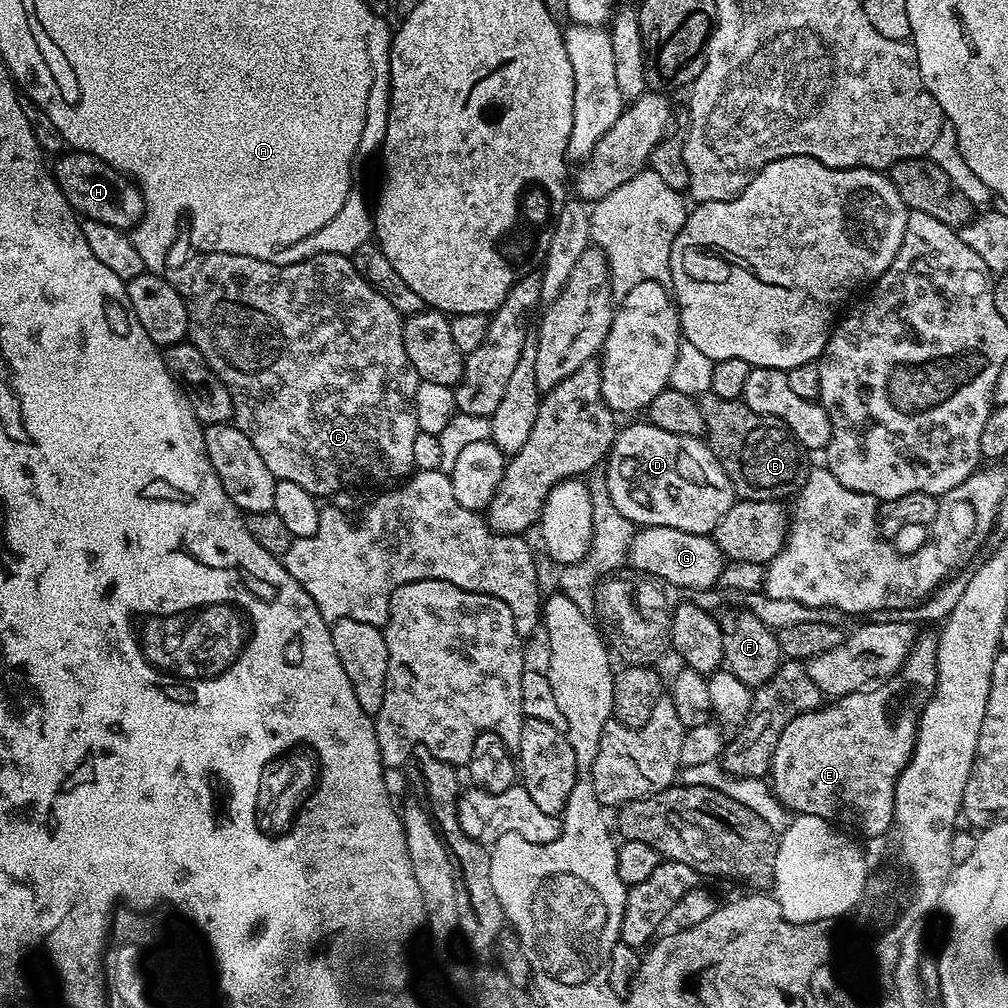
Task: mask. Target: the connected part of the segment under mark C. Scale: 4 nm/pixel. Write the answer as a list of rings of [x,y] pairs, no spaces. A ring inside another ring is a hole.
[[[205,252],[192,254],[189,260],[182,261],[174,268],[171,269],[173,272],[170,272],[170,279],[174,290],[182,294],[182,302],[186,302],[188,311],[187,339],[198,350],[202,350],[202,358],[206,358],[210,370],[214,370],[226,390],[230,390],[236,427],[242,430],[242,434],[246,434],[246,438],[250,438],[250,442],[254,442],[254,450],[258,450],[262,462],[266,462],[270,474],[274,474],[277,480],[298,482],[302,490],[314,497],[323,498],[332,496],[343,488],[376,488],[379,484],[390,483],[391,480],[403,481],[417,467],[416,436],[421,435],[421,430],[415,396],[421,379],[417,376],[410,358],[406,358],[404,320],[400,312],[394,310],[394,306],[390,306],[390,302],[386,302],[386,298],[382,298],[382,294],[378,294],[378,290],[374,290],[374,286],[370,286],[366,278],[362,278],[349,257],[338,253],[318,253],[317,256],[292,265],[278,266],[249,256]]]

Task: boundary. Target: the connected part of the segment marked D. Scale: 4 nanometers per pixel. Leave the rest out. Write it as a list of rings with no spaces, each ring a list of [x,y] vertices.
[[[647,422],[632,424],[625,432],[623,429],[617,435],[607,464],[608,496],[616,509],[636,526],[670,526],[674,530],[686,530],[690,534],[712,534],[726,510],[730,510],[730,506],[738,499],[723,466],[701,437],[670,434],[670,430],[662,430]]]

